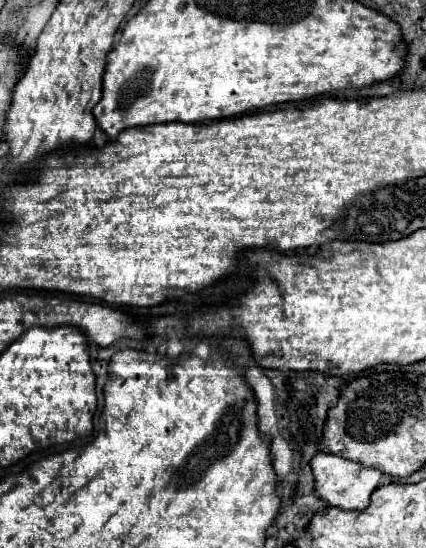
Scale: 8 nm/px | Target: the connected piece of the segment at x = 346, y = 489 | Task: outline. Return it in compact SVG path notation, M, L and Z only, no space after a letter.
M318 453L312 463L312 473L316 479L316 491L322 499L326 499L330 505L340 509L366 509L370 505L372 491L380 485L384 473L376 471L374 467L364 467L360 463L354 463L350 459L344 459L340 455L332 453Z

